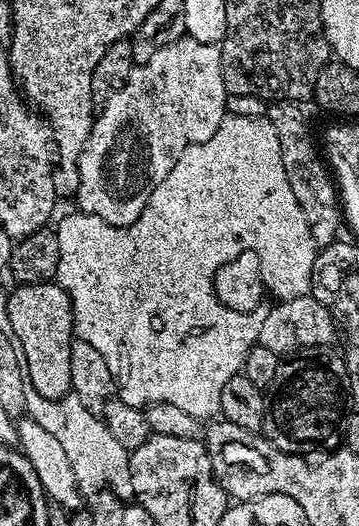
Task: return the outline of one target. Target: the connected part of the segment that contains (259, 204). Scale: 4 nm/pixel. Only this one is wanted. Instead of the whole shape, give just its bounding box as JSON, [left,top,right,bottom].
[55,114,317,421]

